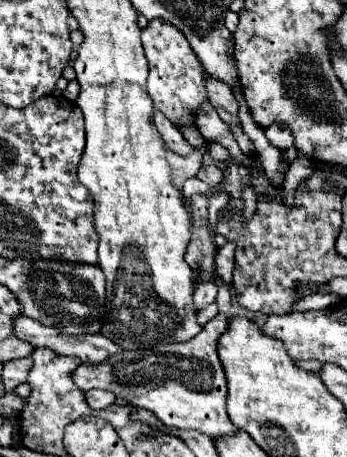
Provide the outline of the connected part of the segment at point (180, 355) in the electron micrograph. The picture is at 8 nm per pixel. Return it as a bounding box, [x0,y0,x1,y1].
[73,286,237,438]

